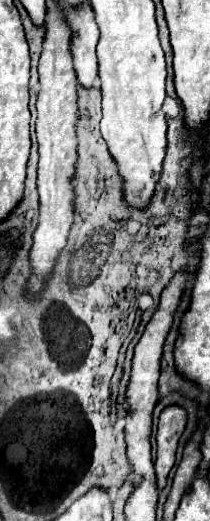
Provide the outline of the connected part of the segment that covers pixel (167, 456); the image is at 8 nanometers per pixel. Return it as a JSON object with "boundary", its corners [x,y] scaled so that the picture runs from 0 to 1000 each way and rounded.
{"boundary":[[[805,777],[757,797],[748,881],[738,881],[738,908],[748,908],[757,939],[786,935],[795,912],[833,889],[843,850],[881,827],[881,816],[890,816],[890,789],[852,777]]]}

